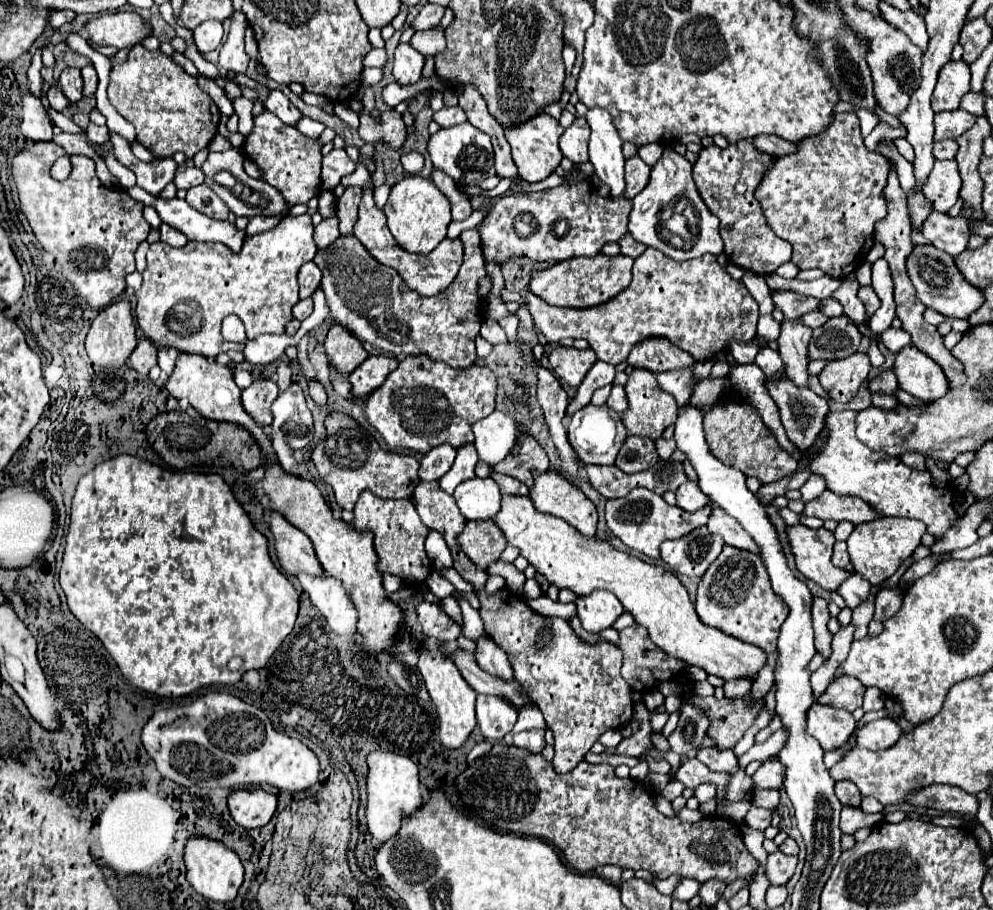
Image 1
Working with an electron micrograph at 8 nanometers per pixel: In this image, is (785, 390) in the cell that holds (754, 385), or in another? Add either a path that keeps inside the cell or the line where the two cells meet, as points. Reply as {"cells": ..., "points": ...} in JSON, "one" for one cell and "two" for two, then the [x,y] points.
{"cells":"two","points":[[766,378],[764,379],[764,385],[770,397],[776,403],[776,407],[778,407],[780,421],[786,430],[786,435],[801,450]]}

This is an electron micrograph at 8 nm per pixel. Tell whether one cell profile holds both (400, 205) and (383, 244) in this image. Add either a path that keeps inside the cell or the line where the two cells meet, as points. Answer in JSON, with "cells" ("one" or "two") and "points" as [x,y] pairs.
{"cells":"two","points":[[383,208],[387,217],[387,228],[390,230],[391,236],[394,236],[399,248],[405,249],[407,252],[427,255],[447,238]]}

